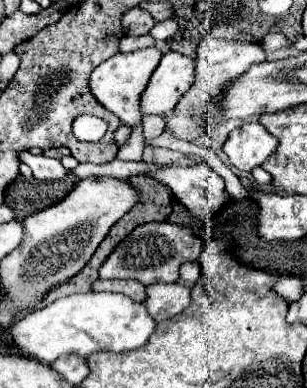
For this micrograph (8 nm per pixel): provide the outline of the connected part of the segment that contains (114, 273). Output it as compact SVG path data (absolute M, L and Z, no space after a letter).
M173 223L139 225L125 241L121 241L99 269L101 279L133 279L143 285L175 283L179 267L187 261L197 261L203 251L203 241L189 229Z

